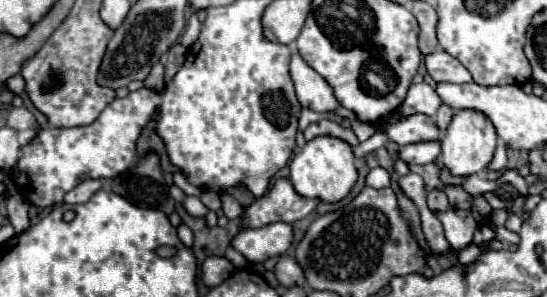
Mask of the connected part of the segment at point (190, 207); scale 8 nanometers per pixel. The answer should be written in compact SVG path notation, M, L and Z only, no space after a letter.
M187 196L181 206L185 208L187 214L191 214L191 216L195 216L195 218L203 218L203 216L207 214L207 208L201 204L201 200L199 200L197 196Z

